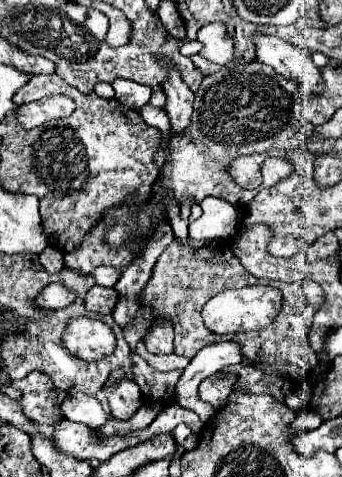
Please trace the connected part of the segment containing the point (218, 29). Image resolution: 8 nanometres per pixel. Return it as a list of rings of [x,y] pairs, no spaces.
[[[222,22],[206,24],[198,30],[198,40],[202,42],[200,56],[204,56],[210,62],[226,64],[234,58],[234,40],[226,32],[226,26]]]

